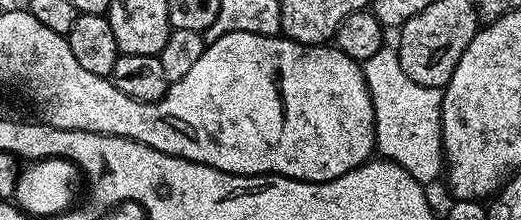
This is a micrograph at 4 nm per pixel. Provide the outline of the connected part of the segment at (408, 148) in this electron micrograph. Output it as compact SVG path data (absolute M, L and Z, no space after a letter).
M386 45L375 53L374 57L362 64L365 83L368 86L368 93L372 99L373 113L376 123L376 141L374 143L376 152L385 159L399 164L411 173L411 177L422 185L430 185L444 168L444 151L441 147L441 117L442 97L444 92L440 87L419 85L407 73L399 63L396 48Z

